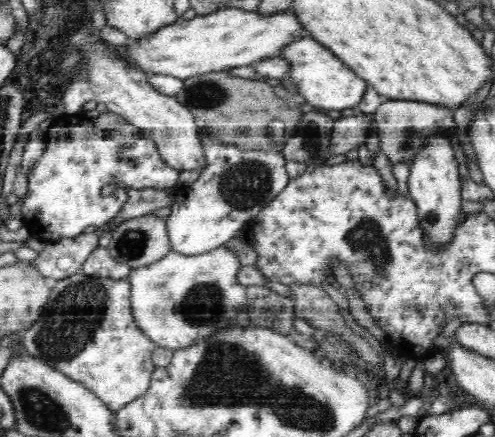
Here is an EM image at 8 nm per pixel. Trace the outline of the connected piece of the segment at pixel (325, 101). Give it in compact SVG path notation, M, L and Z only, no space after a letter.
M311 36L294 39L281 48L279 55L282 61L290 63L287 76L295 82L308 106L312 105L325 111L352 109L366 94L368 83L344 64L340 58L337 58L330 49Z

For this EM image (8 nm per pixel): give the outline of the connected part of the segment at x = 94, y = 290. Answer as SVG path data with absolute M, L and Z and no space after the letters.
M82 269L69 278L58 280L40 318L29 330L23 332L20 343L23 352L32 358L47 362L48 366L59 370L74 382L84 385L104 402L109 412L114 413L145 394L150 388L151 378L157 367L152 363L152 352L156 350L157 345L145 337L133 321L129 282L89 277Z

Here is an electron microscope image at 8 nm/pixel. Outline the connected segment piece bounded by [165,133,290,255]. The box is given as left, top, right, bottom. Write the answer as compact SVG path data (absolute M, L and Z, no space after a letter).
M206 133L202 135L202 145L206 154L207 166L190 186L180 185L171 213L165 218L165 230L169 240L170 250L184 255L207 253L230 242L238 236L246 224L252 222L260 210L268 206L285 186L288 186L290 176L286 173L285 156L278 151L240 150L238 146L223 144L216 139L210 139Z

